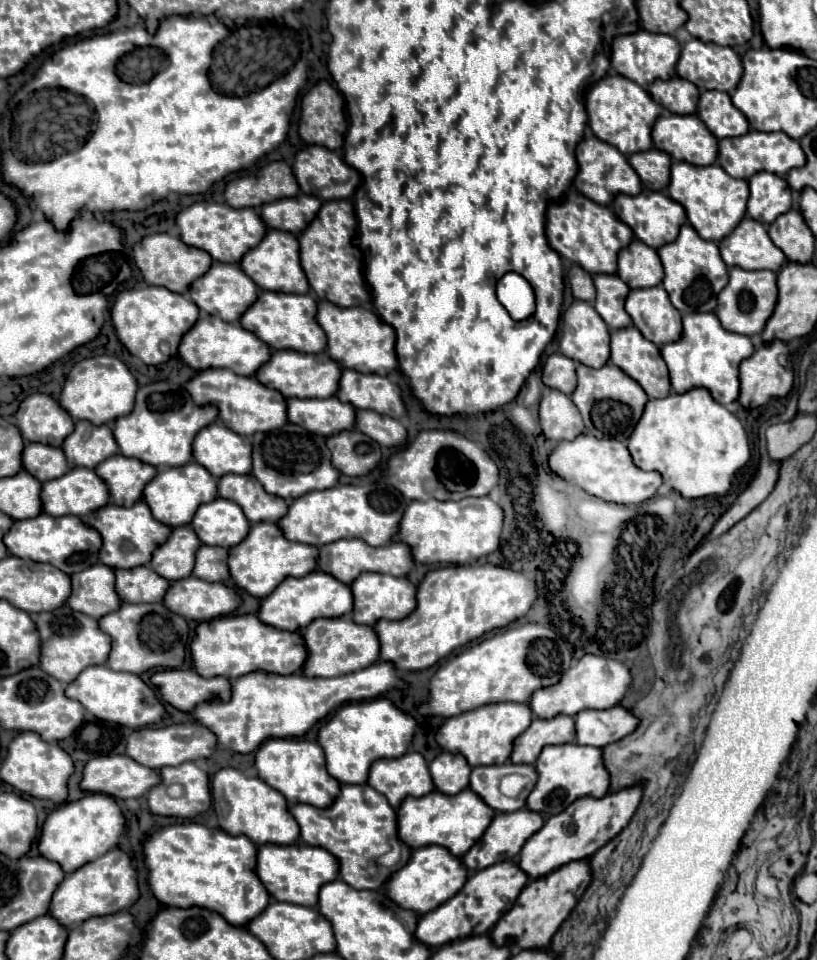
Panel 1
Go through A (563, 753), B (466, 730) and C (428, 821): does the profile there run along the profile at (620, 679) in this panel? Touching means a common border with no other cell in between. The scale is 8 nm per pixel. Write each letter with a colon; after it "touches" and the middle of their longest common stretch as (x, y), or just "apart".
A: apart
B: touches (530, 709)
C: apart

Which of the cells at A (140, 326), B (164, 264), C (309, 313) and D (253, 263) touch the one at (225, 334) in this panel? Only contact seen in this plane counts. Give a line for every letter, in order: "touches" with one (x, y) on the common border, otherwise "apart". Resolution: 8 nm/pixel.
A: touches (187, 332)
B: apart
C: touches (256, 336)
D: apart

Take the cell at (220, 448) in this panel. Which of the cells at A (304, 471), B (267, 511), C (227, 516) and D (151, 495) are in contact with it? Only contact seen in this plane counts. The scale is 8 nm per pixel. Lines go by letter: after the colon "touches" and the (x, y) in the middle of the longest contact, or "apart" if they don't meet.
A: touches (251, 454)
B: touches (234, 474)
C: apart
D: touches (205, 468)

